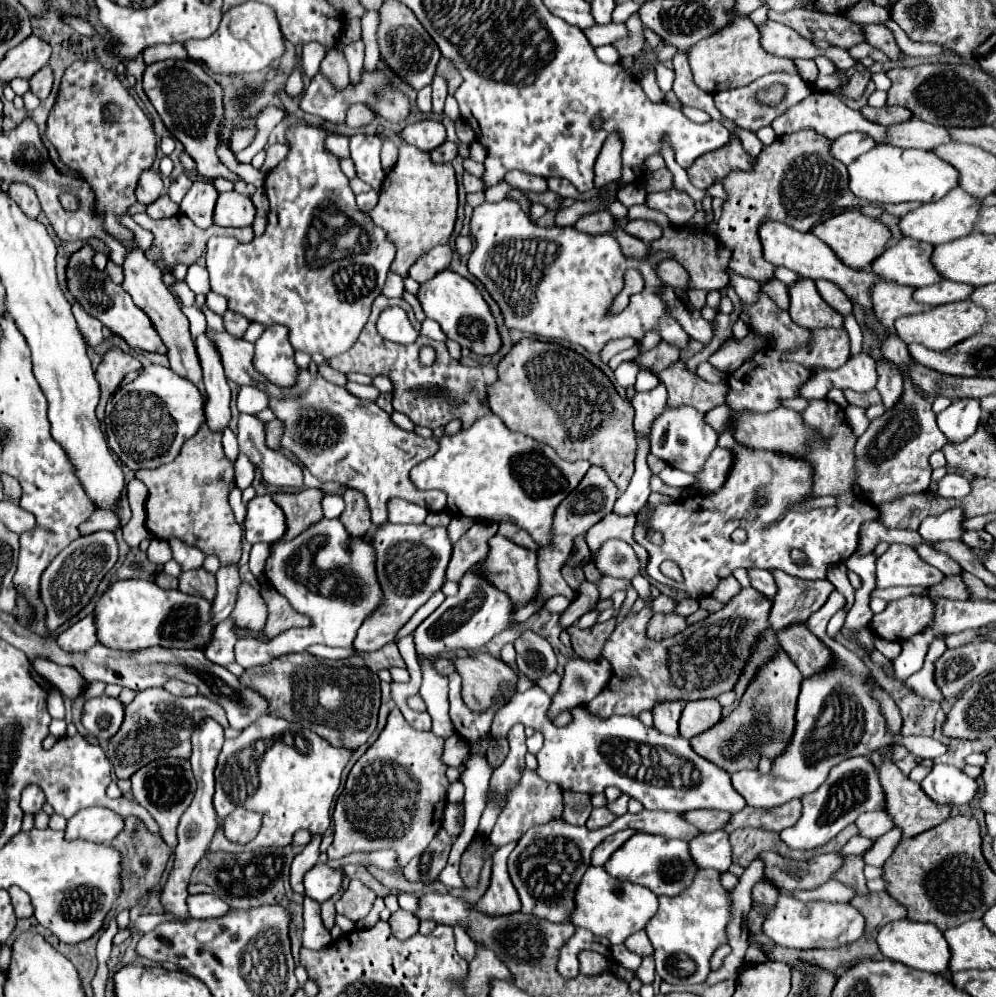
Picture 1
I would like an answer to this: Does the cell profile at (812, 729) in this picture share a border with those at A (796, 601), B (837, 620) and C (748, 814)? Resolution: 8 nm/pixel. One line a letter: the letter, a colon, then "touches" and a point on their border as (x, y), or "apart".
A: touches (820, 607)
B: touches (829, 620)
C: touches (773, 806)

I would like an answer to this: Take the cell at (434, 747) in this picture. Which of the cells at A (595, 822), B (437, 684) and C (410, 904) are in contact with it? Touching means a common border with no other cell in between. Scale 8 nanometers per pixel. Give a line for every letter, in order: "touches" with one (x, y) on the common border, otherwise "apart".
A: apart
B: touches (437, 735)
C: touches (407, 892)

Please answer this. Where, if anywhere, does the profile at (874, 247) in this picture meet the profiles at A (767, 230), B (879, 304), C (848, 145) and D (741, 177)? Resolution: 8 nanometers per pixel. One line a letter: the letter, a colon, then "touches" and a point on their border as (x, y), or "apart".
A: touches (835, 254)
B: apart
C: apart
D: touches (835, 214)

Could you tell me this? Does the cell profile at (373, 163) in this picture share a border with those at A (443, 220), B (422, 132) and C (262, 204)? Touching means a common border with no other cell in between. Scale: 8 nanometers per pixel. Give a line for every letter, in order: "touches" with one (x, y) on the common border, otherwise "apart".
A: touches (382, 182)
B: apart
C: apart

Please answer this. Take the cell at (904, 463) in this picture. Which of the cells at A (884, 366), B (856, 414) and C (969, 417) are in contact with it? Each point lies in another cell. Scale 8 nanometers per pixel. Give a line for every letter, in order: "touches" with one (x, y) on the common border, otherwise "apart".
A: touches (901, 398)
B: touches (865, 430)
C: touches (940, 429)

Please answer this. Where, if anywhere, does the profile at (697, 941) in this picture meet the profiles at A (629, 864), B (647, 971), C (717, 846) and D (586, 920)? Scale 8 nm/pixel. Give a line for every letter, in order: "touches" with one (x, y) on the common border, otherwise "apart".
A: touches (682, 891)
B: touches (654, 962)
C: touches (709, 868)
D: touches (654, 913)

